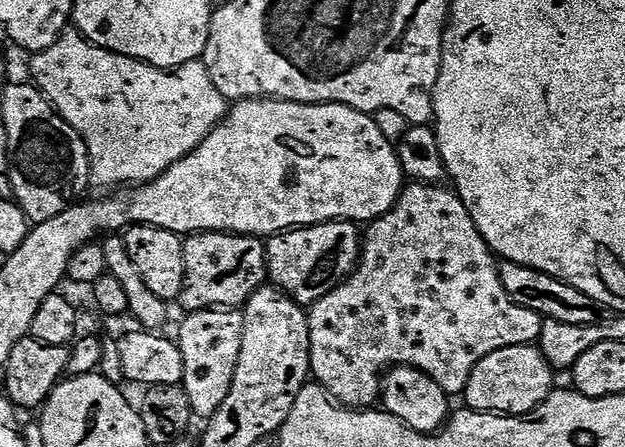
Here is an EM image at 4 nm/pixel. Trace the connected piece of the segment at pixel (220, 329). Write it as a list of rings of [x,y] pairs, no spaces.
[[[203,309],[189,313],[180,325],[178,344],[182,351],[183,387],[190,399],[190,407],[197,418],[213,417],[230,395],[238,355],[242,351],[244,315],[240,309]]]

